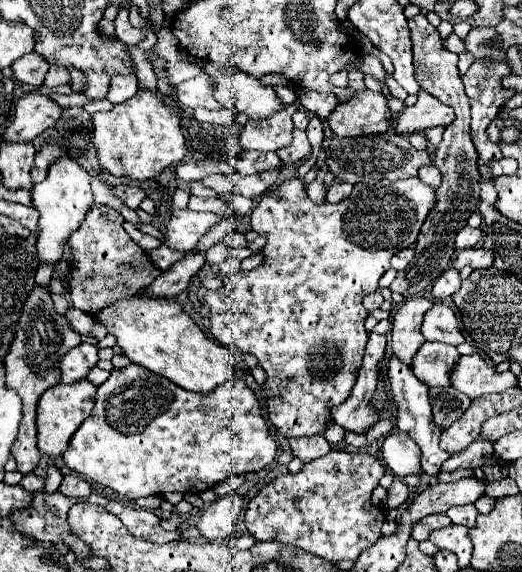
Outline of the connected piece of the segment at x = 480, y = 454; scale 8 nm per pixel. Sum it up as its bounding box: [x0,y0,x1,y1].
[442,440,490,472]

